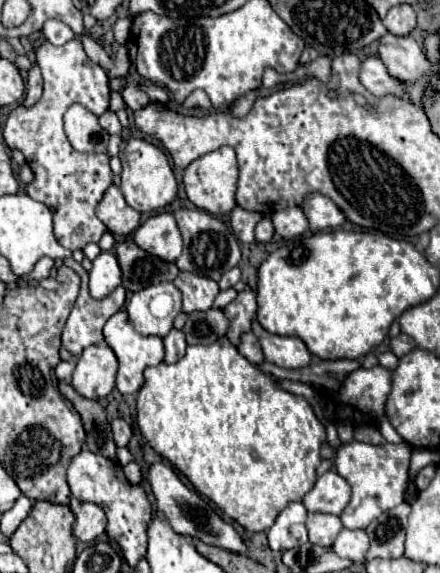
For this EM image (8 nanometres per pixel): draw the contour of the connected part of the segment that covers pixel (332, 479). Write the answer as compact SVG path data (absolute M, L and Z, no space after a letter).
M329 470L317 478L313 488L305 494L303 504L307 512L339 516L347 506L349 498L351 498L349 484L335 470Z

